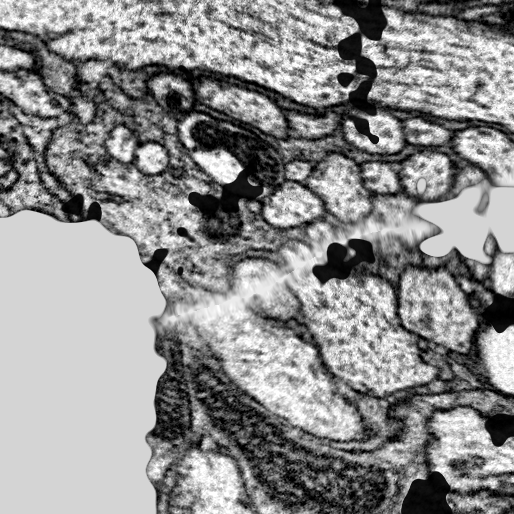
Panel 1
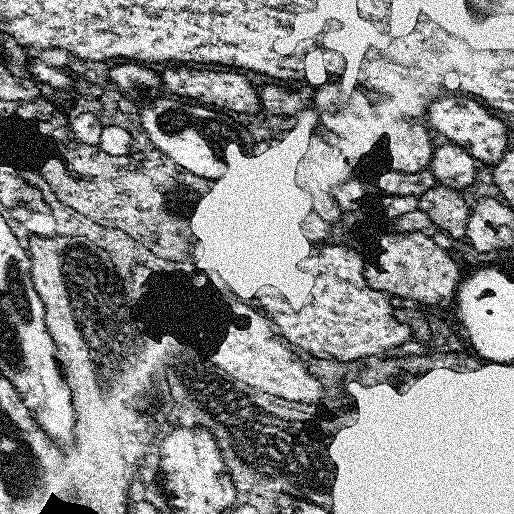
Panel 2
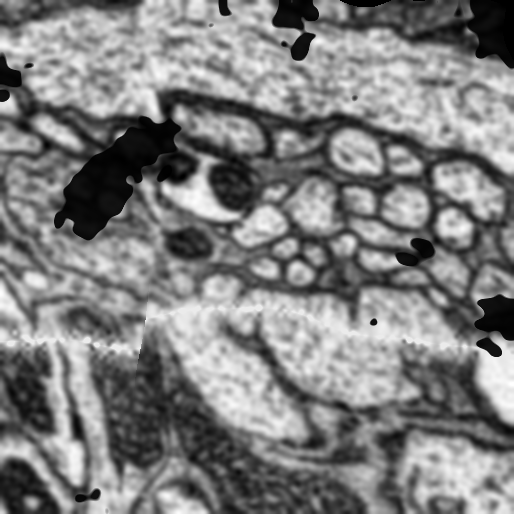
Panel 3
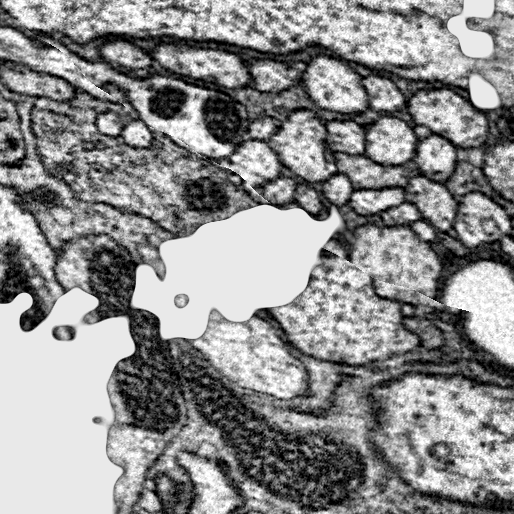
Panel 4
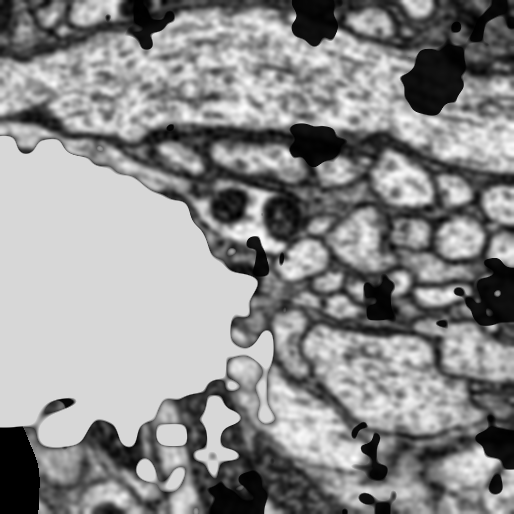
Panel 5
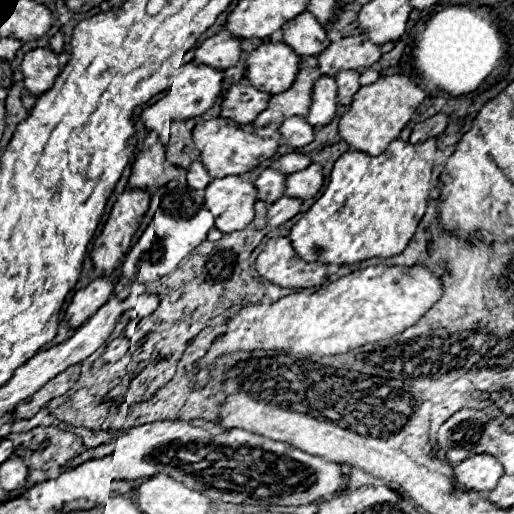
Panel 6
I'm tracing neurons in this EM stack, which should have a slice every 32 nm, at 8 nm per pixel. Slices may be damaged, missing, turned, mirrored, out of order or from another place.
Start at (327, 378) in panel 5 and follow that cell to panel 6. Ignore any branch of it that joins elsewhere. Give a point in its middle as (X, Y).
(370, 204)

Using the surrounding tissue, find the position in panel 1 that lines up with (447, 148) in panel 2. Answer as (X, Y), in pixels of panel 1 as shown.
(467, 171)

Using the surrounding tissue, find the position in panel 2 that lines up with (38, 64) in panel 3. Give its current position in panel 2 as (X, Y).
(14, 6)

